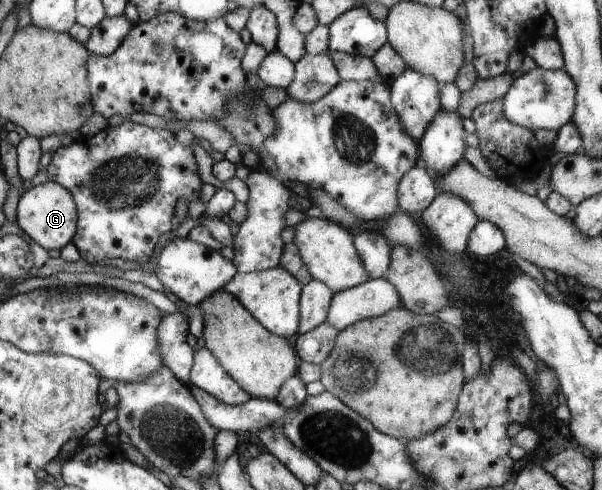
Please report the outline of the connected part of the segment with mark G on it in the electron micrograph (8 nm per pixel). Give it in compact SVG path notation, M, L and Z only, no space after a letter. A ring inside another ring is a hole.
M51 180L32 186L24 191L18 201L16 209L16 224L27 237L39 243L47 251L60 251L69 242L75 239L76 229L79 227L79 210L72 193L64 185Z

